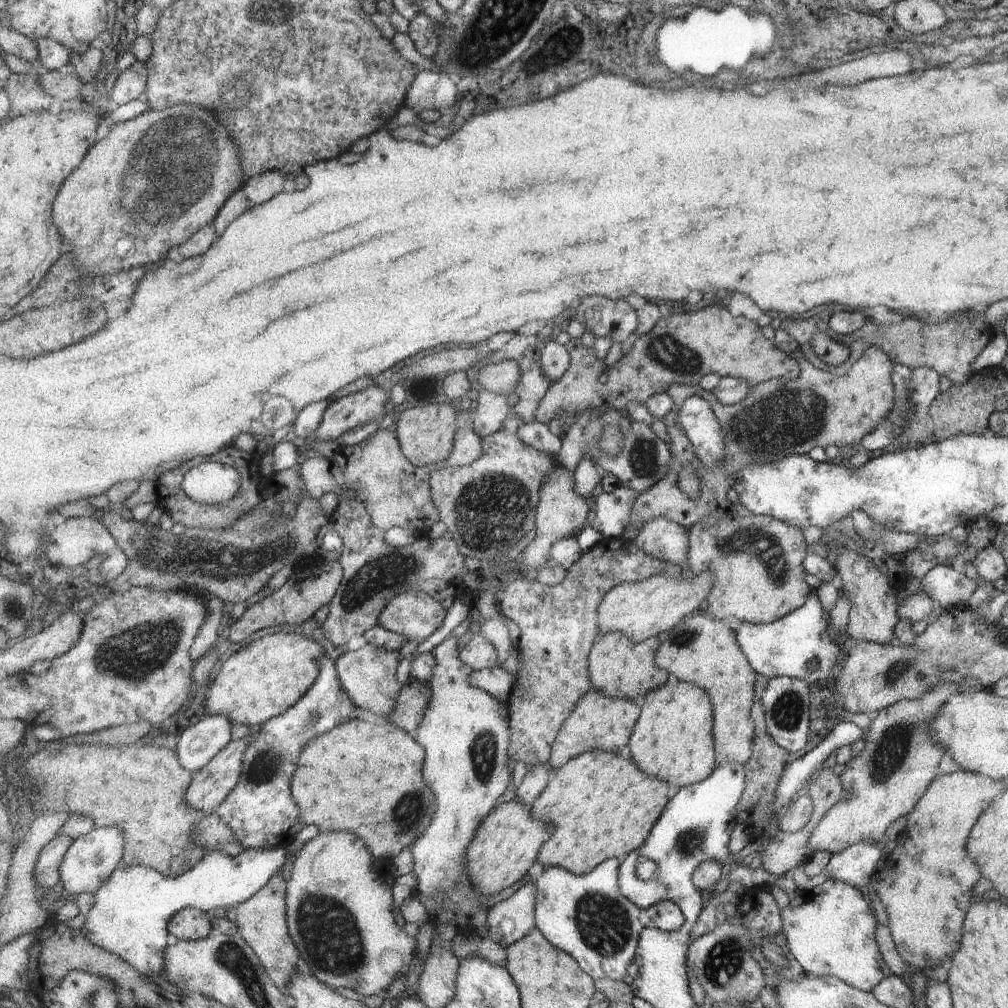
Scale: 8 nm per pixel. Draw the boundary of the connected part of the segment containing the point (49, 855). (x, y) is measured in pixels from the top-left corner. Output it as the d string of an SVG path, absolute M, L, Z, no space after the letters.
M60 836L42 850L36 870L37 884L41 889L52 891L63 882L61 868L74 843L72 838Z

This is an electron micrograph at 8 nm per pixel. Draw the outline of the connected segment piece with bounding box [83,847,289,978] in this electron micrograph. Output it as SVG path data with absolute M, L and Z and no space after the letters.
M288 847L249 848L244 854L234 858L222 854L222 851L208 852L195 867L190 868L188 874L176 878L162 874L161 871L149 866L128 866L123 863L114 872L114 876L96 893L98 904L90 914L87 914L83 930L94 944L126 959L126 962L130 962L136 970L140 970L148 978L151 978L152 974L163 975L166 972L166 950L177 941L177 936L170 932L169 924L178 913L192 907L210 912L248 902L262 888L266 888L278 872L282 872L288 856Z

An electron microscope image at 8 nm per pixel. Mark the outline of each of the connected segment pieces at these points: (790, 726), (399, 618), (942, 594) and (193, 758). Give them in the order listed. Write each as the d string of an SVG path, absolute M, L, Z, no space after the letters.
M788 676L771 678L762 694L762 706L765 712L765 726L770 736L784 750L798 752L806 746L810 733L808 714L810 710L810 690L806 682L800 678Z
M418 590L418 592L408 592L393 598L381 614L380 625L390 632L406 636L410 642L414 640L424 642L446 624L448 613L439 600L435 600L424 590Z
M936 565L919 581L921 591L918 594L926 594L943 608L950 608L965 604L982 580L980 576L970 580L958 567Z
M209 715L183 731L177 753L186 770L196 773L222 754L232 744L232 726L226 716Z

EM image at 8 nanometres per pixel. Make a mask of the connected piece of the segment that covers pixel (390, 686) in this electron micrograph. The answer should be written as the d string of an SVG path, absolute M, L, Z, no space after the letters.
M366 643L361 649L346 651L339 657L337 660L338 672L353 702L363 709L384 716L386 719L388 716L392 716L397 710L398 698L400 698L404 685L401 680L398 680L398 672L401 661L407 654L406 650L390 652L376 644Z

